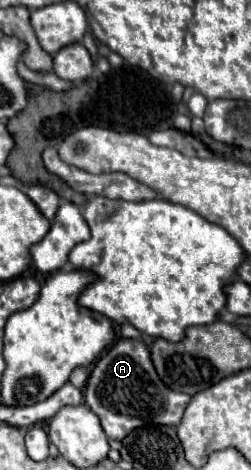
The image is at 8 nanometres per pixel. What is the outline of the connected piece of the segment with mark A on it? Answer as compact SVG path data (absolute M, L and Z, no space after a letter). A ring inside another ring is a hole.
M118 339L94 365L90 379L84 389L84 403L98 415L104 433L110 439L124 439L132 429L154 423L154 425L178 425L182 419L182 413L190 401L190 395L186 393L176 393L170 391L156 375L152 361L150 361L150 351L140 339Z

